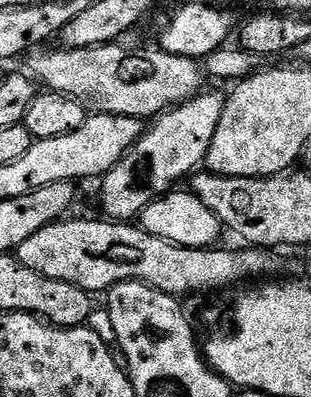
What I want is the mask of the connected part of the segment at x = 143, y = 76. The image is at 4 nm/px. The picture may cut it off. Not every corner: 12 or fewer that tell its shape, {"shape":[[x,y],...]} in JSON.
{"shape":[[152,48],[35,50],[36,85],[144,122],[204,91],[200,61]]}

